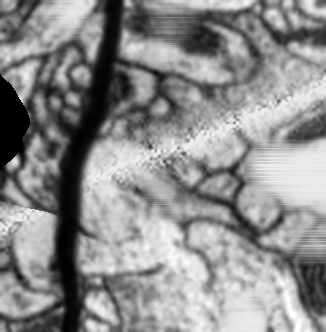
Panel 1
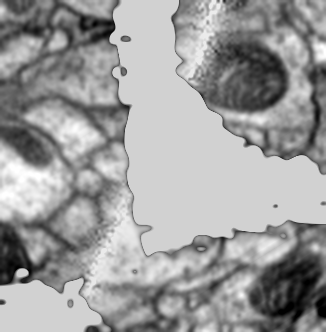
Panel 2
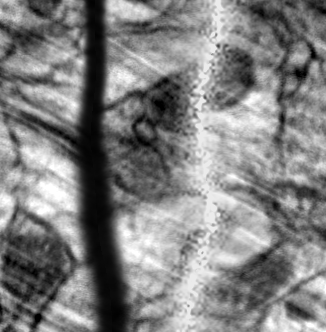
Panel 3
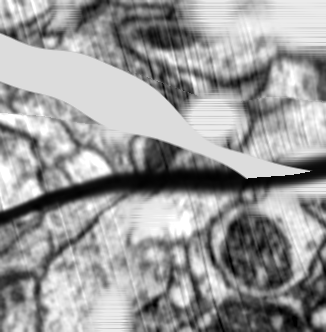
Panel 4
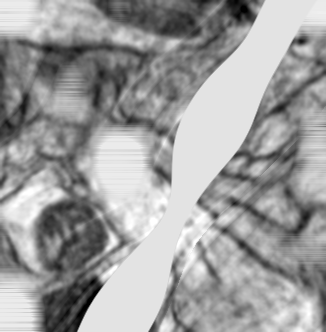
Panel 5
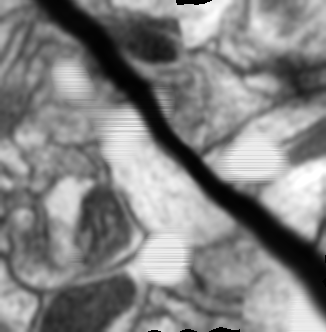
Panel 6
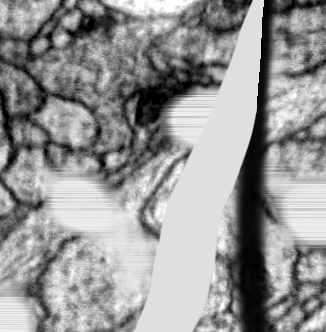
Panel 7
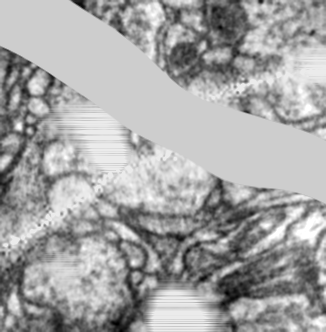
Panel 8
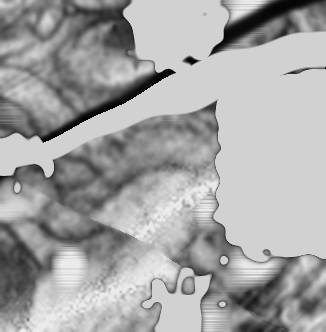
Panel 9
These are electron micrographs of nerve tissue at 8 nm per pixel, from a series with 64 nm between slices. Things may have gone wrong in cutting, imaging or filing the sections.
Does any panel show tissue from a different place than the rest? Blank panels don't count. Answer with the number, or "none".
8

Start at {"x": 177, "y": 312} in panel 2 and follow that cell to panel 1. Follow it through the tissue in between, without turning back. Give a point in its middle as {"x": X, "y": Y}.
{"x": 99, "y": 304}

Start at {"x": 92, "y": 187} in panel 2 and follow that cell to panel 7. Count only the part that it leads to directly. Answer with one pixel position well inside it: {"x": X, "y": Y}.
{"x": 26, "y": 134}

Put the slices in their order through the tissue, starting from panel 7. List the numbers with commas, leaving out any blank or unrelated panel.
7, 4, 5, 6, 1, 9, 3, 2

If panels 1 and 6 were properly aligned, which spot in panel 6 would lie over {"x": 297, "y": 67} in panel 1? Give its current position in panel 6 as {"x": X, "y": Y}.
{"x": 255, "y": 98}

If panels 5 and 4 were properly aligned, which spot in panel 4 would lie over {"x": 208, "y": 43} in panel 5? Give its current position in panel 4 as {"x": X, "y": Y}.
{"x": 104, "y": 50}

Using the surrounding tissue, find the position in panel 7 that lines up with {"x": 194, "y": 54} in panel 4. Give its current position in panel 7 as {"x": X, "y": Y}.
{"x": 216, "y": 48}

